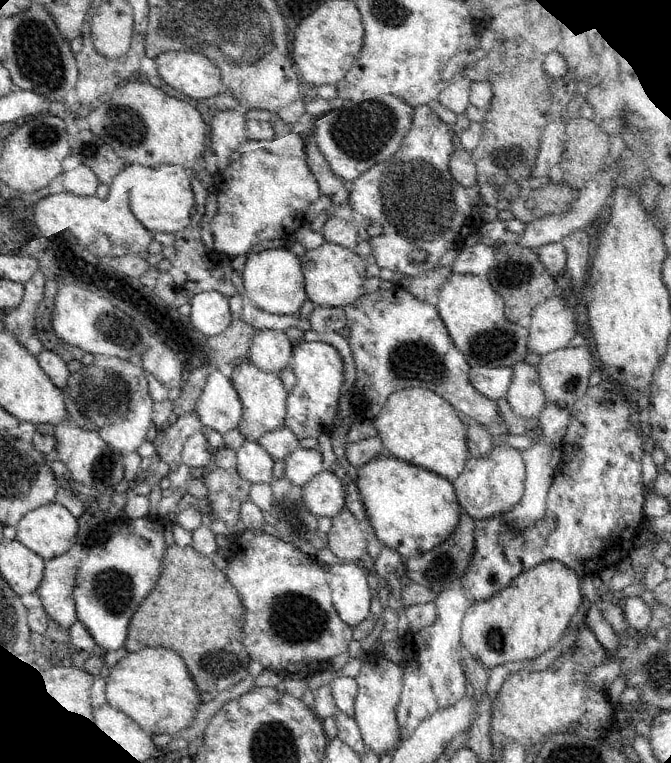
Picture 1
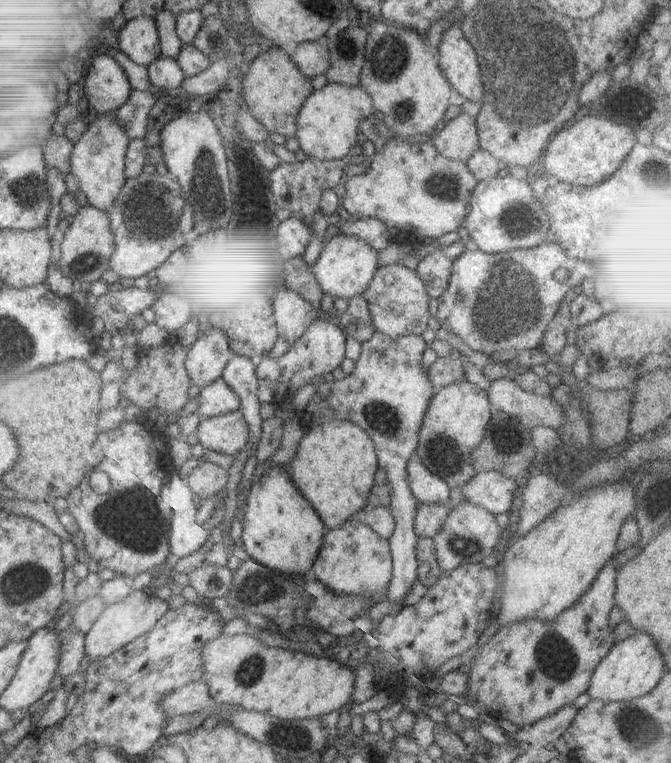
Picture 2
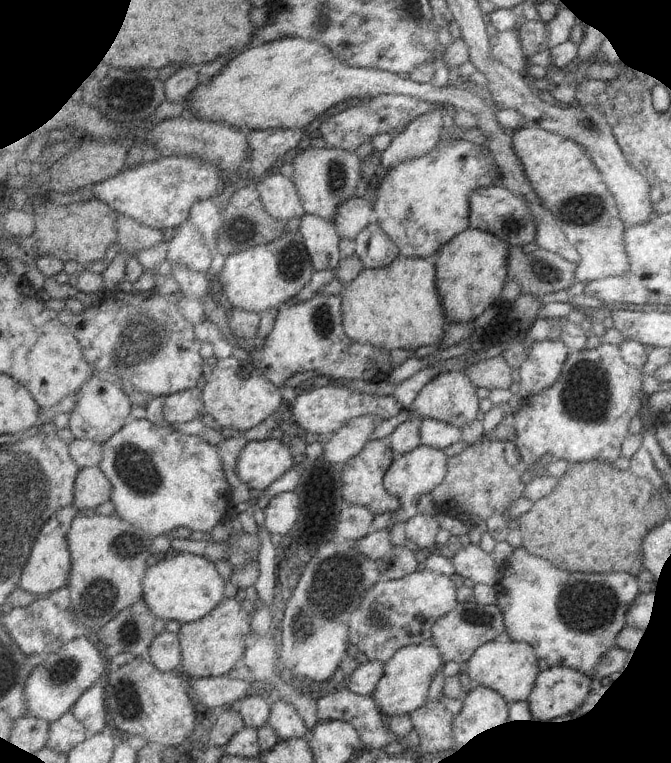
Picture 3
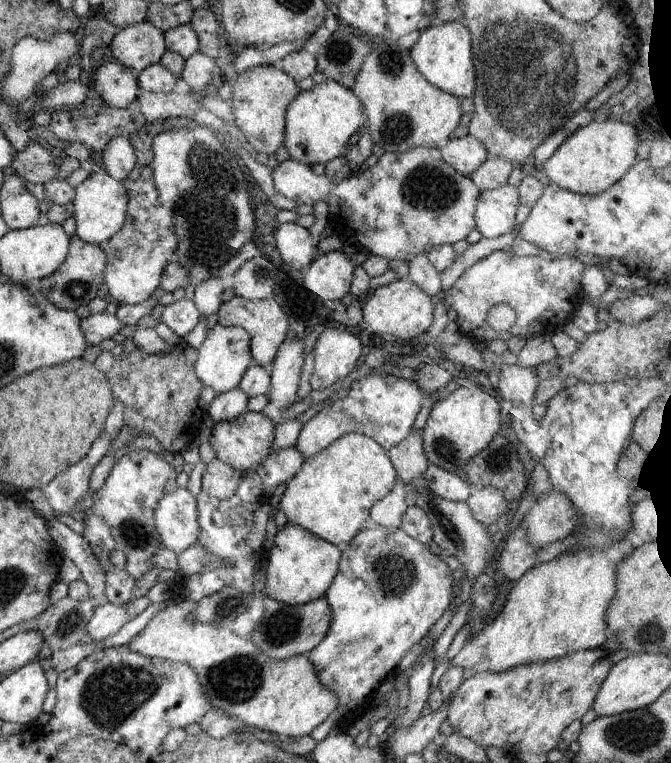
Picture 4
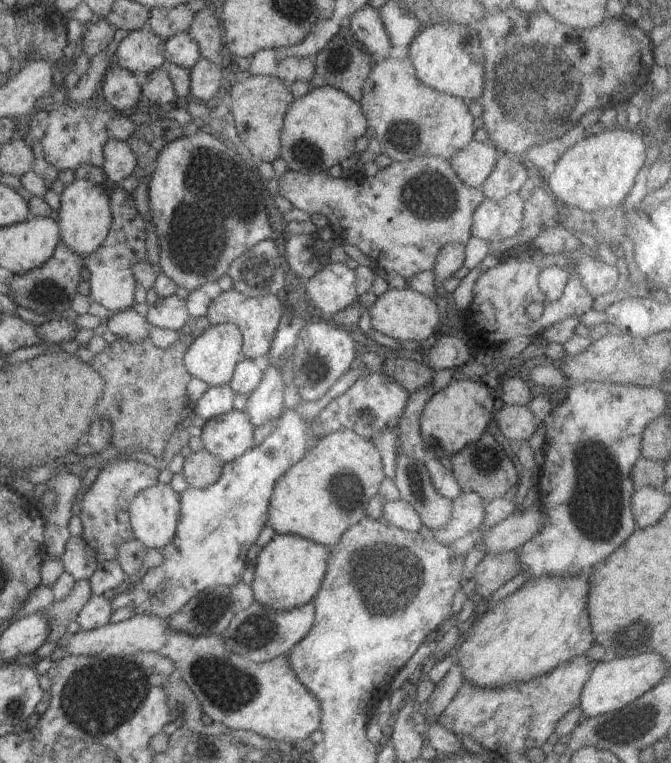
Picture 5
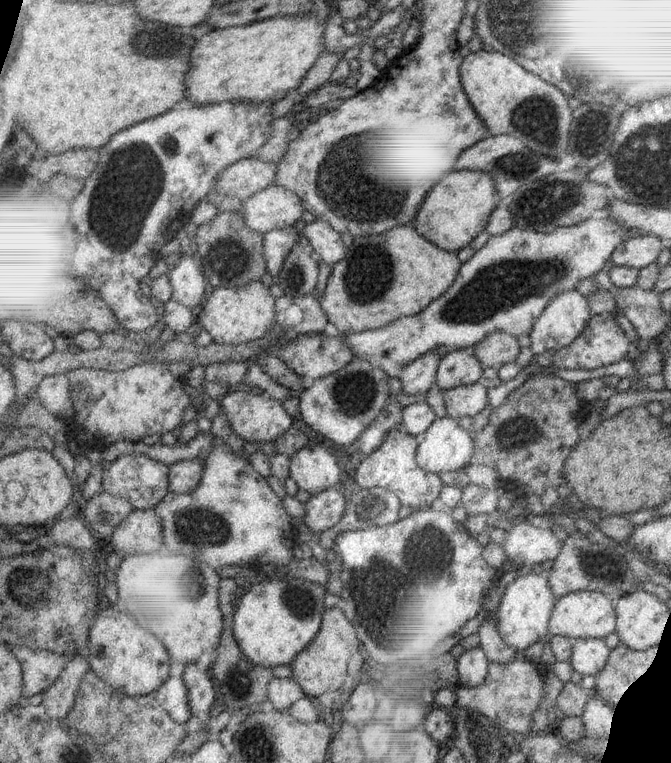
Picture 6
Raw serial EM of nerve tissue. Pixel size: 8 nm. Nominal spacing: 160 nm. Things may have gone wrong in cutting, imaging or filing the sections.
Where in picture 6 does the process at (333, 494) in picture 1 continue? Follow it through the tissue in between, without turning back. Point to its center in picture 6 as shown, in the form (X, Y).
(458, 366)

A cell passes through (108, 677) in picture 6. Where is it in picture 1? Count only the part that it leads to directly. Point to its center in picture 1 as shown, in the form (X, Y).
(187, 71)

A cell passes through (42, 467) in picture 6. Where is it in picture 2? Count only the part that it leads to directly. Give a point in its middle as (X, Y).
(589, 149)

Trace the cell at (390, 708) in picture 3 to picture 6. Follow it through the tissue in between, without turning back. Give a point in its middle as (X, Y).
(524, 610)

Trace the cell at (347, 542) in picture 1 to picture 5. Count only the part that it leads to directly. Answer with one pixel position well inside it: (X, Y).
(202, 470)

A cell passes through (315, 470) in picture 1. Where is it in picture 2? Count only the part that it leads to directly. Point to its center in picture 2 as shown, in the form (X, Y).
(217, 399)

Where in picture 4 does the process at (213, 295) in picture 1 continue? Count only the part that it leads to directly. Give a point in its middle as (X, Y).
(294, 245)

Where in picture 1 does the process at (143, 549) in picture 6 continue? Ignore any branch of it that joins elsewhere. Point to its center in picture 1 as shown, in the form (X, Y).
(229, 131)

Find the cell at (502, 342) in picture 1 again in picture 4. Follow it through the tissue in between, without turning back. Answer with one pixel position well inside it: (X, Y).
(463, 424)

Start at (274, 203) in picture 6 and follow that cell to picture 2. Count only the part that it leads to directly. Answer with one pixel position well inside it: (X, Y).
(494, 491)

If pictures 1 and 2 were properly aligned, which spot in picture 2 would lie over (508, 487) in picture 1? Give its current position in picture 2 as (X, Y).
(356, 571)

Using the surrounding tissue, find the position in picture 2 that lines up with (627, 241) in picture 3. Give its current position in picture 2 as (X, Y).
(192, 672)

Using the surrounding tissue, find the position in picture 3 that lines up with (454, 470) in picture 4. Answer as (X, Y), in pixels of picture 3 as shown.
(296, 247)

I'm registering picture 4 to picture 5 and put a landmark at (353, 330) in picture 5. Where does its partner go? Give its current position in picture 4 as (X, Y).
(360, 334)

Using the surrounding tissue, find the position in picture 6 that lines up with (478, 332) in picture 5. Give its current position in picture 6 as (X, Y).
(185, 381)

